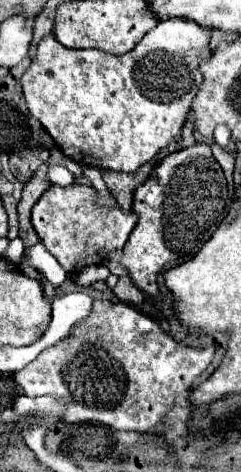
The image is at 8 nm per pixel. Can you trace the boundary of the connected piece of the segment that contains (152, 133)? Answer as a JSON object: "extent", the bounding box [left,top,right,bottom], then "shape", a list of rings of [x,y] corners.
{"extent":[21,18,213,172],"shape":[[[167,18],[151,28],[143,40],[123,56],[113,56],[101,50],[63,48],[55,36],[49,34],[39,42],[37,56],[21,78],[27,108],[33,118],[41,120],[61,152],[75,162],[105,170],[135,172],[157,152],[181,138],[187,110],[191,108],[203,80],[197,58],[211,52],[211,34],[213,30],[203,30],[203,26],[195,26],[195,22],[187,18]]]}

